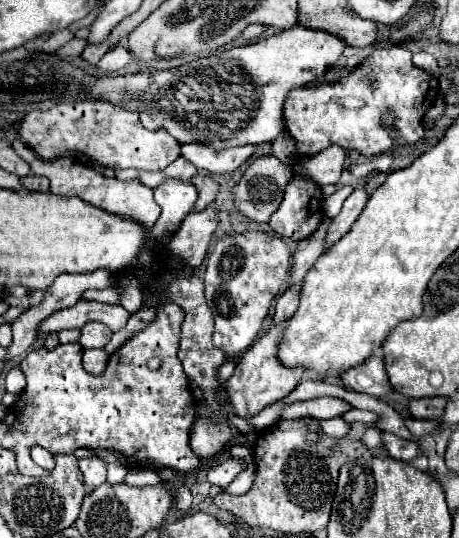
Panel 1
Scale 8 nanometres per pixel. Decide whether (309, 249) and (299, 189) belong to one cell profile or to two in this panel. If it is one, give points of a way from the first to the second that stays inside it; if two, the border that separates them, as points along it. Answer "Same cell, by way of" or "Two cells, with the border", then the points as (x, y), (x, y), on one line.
Two cells, with the border (295, 243), (300, 240), (304, 241), (305, 239), (308, 239), (319, 228), (321, 221), (326, 219)

